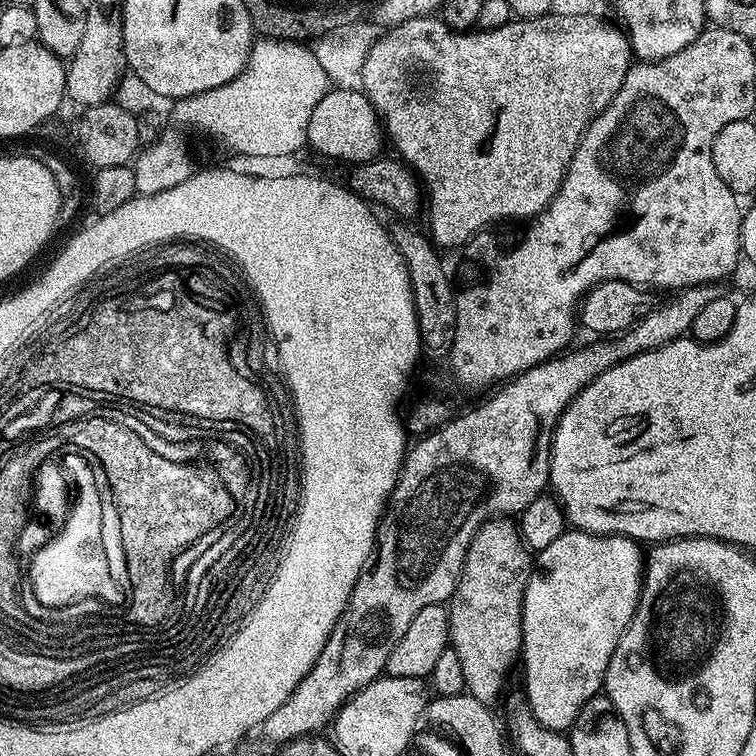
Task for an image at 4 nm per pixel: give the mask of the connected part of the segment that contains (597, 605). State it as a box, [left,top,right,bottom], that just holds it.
[522,530,645,733]

